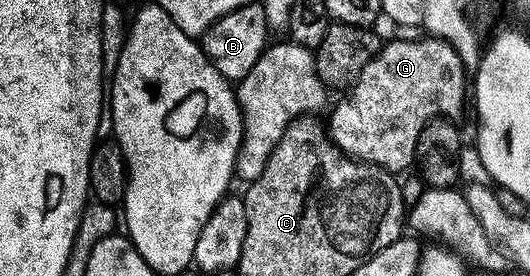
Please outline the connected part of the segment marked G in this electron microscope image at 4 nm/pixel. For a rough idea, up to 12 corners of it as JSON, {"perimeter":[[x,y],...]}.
{"perimeter":[[444,40],[384,43],[329,136],[392,174],[429,121],[455,118],[469,72]]}

